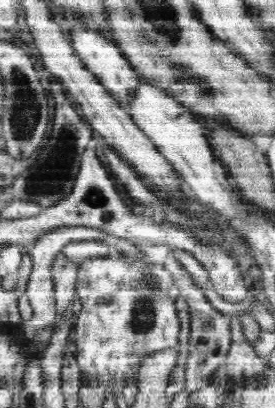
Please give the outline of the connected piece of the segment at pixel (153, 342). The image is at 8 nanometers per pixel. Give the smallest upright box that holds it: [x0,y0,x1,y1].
[75,255,179,392]

